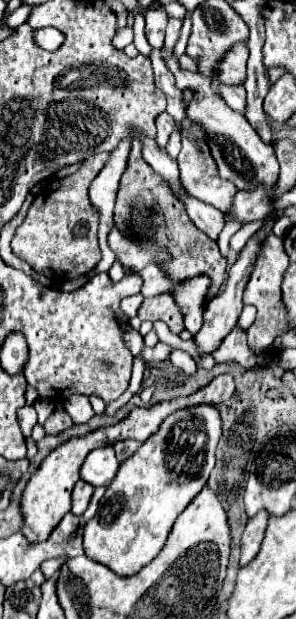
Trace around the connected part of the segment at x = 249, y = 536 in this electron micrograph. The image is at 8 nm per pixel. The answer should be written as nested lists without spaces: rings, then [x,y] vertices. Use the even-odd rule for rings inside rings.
[[[259,511],[255,517],[247,521],[247,527],[241,539],[241,565],[247,565],[259,553],[259,547],[267,529],[267,519],[269,519],[267,511]]]

